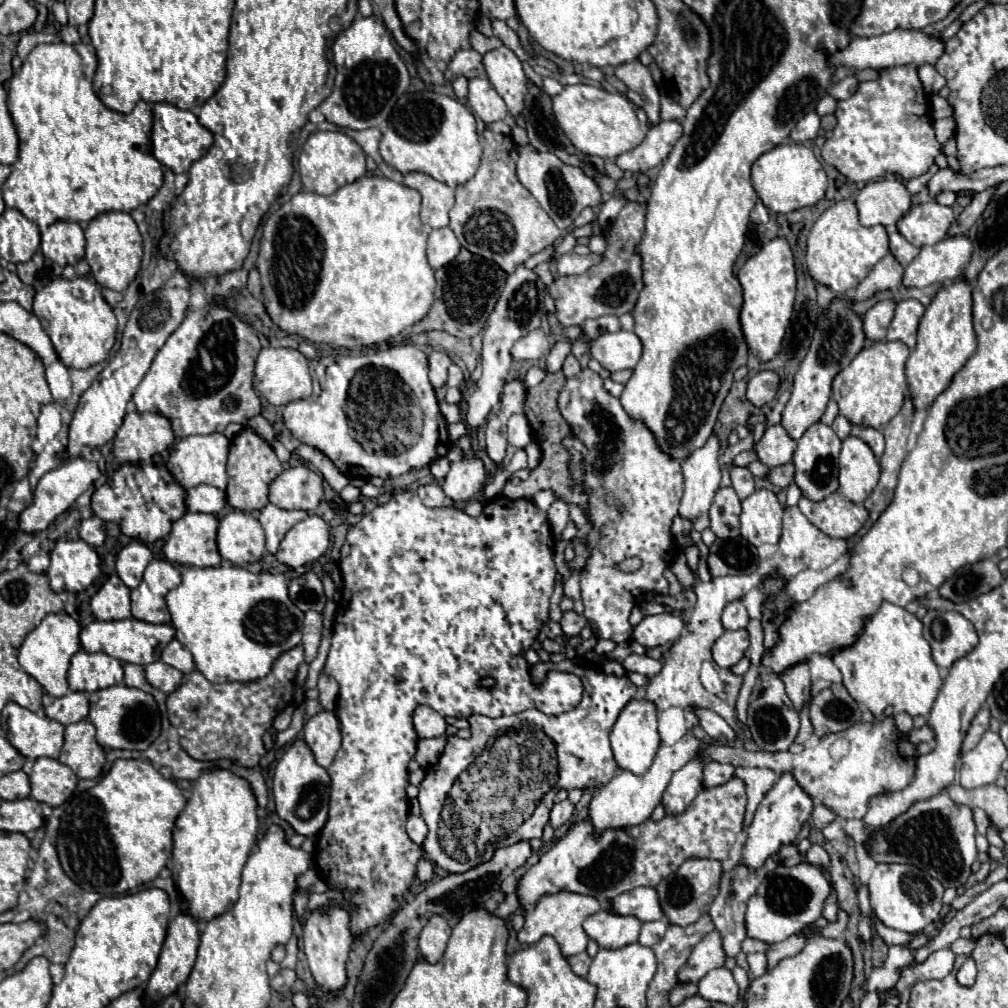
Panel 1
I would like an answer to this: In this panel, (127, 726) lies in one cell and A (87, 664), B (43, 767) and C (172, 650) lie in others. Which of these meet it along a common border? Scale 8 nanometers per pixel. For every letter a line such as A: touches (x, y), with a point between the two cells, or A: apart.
A: touches (105, 687)
B: apart
C: apart

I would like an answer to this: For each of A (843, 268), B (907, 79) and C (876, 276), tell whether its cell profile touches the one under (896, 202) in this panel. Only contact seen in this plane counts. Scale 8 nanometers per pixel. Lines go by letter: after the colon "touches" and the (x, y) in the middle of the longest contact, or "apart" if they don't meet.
A: touches (864, 224)
B: touches (872, 180)
C: apart

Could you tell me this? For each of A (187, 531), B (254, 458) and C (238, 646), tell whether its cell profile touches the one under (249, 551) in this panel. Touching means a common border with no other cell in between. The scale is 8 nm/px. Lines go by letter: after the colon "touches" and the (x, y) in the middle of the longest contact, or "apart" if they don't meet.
A: touches (216, 538)
B: touches (237, 509)
C: touches (241, 565)

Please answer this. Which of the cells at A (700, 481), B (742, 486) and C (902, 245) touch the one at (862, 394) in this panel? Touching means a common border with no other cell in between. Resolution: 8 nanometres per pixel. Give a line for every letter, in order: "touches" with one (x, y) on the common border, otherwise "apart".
A: apart
B: apart
C: apart

